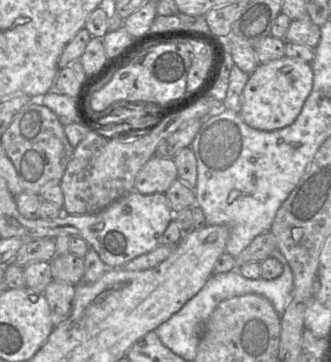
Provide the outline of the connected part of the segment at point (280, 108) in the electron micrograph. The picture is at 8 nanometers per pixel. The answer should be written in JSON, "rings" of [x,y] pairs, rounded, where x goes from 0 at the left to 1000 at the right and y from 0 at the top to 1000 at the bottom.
{"rings":[[[867,155],[782,177],[752,207],[728,262],[725,320],[755,351],[822,362],[882,343],[943,249],[940,177]]]}

